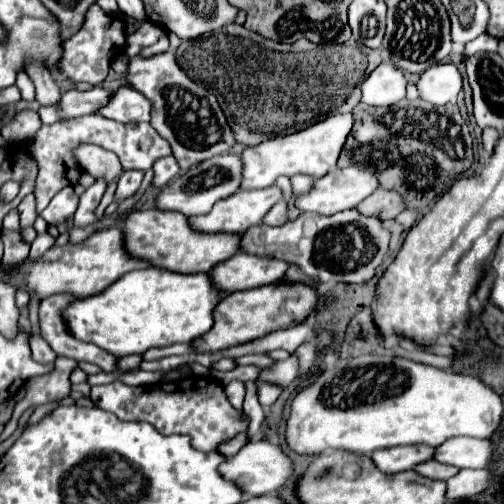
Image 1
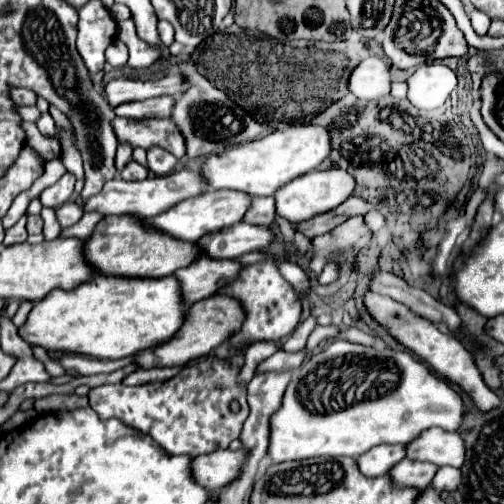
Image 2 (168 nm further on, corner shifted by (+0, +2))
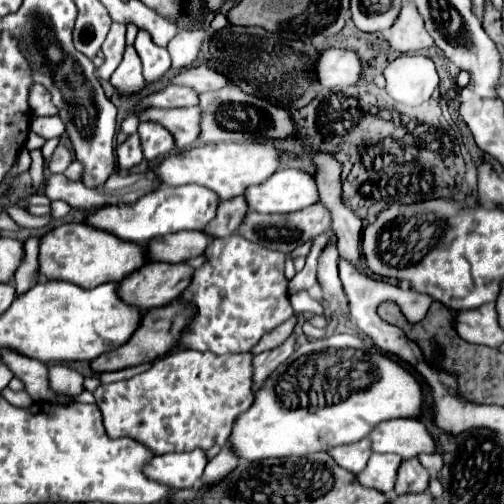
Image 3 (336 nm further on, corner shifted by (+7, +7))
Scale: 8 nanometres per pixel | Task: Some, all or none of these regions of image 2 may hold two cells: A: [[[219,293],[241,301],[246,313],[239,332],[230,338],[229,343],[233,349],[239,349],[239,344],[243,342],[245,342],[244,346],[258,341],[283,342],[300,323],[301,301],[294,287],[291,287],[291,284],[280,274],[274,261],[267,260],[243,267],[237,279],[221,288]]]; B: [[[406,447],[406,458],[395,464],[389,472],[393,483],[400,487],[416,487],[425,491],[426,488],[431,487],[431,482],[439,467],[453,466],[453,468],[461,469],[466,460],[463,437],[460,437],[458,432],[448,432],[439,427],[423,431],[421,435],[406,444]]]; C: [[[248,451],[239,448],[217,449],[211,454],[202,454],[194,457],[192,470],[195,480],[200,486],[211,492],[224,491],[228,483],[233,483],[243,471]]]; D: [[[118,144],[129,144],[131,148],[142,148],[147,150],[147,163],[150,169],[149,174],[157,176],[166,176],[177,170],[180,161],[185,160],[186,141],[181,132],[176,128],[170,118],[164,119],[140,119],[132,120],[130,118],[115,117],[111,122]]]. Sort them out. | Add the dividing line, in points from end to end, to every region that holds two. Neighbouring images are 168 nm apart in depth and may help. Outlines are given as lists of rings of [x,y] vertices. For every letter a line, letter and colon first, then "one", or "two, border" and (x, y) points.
A: one
B: two, border (406, 458), (429, 461), (440, 466)
C: one
D: two, border (147, 150), (152, 146), (158, 146), (166, 149), (180, 160)

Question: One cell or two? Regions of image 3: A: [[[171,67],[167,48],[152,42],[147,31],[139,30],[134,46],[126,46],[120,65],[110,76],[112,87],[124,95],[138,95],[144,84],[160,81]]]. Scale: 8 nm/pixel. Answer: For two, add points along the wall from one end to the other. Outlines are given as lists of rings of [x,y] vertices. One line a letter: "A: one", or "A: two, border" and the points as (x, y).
A: two, border (134, 46), (140, 59), (141, 74), (145, 81)

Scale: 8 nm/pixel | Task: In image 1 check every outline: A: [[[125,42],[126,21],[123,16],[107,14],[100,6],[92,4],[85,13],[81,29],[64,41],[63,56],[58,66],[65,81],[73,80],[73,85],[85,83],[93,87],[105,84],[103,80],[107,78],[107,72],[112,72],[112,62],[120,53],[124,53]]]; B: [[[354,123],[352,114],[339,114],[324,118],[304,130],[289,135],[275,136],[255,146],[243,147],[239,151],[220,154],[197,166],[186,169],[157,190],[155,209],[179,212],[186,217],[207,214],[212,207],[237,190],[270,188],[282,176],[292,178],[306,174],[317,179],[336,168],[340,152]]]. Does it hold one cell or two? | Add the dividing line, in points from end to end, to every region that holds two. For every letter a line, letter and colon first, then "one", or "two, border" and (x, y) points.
A: one
B: two, border (239, 151), (239, 160), (242, 164), (239, 177), (240, 188)

